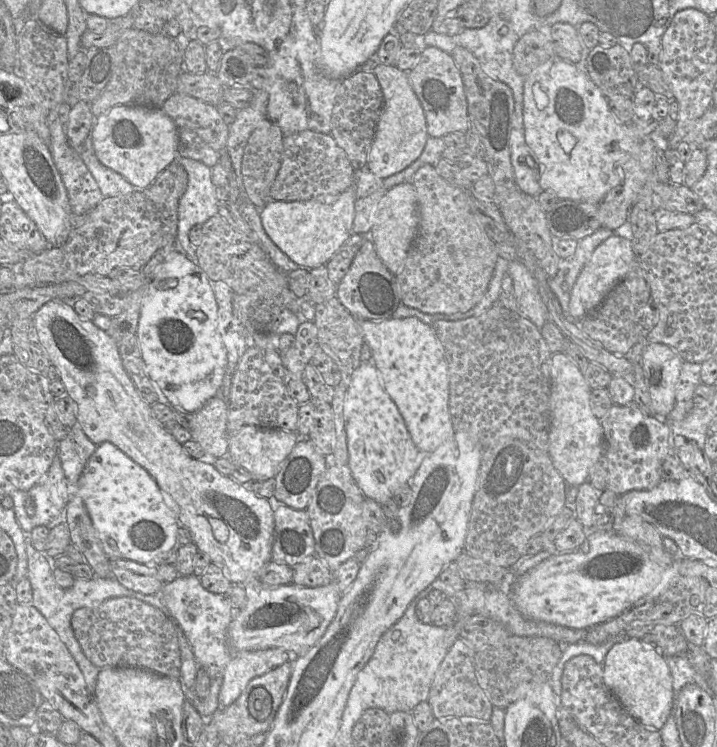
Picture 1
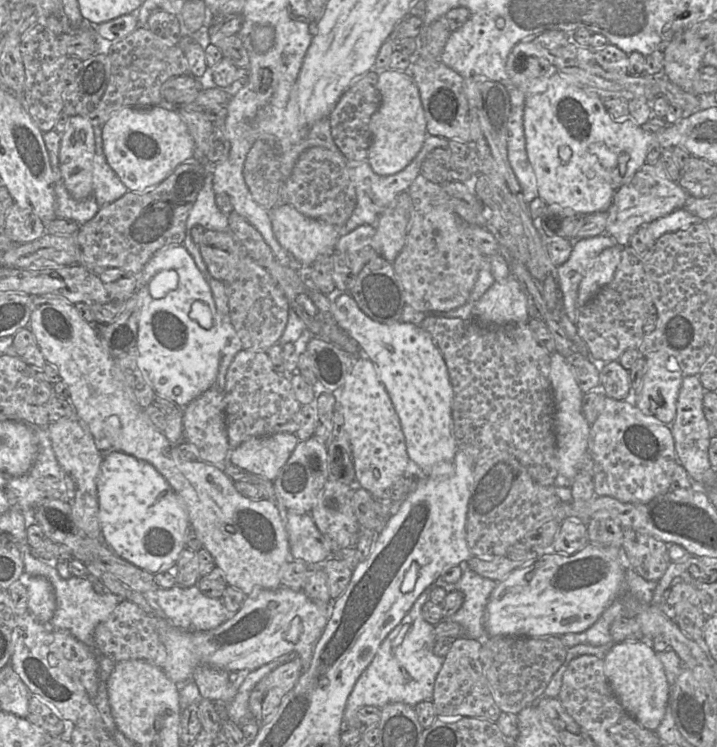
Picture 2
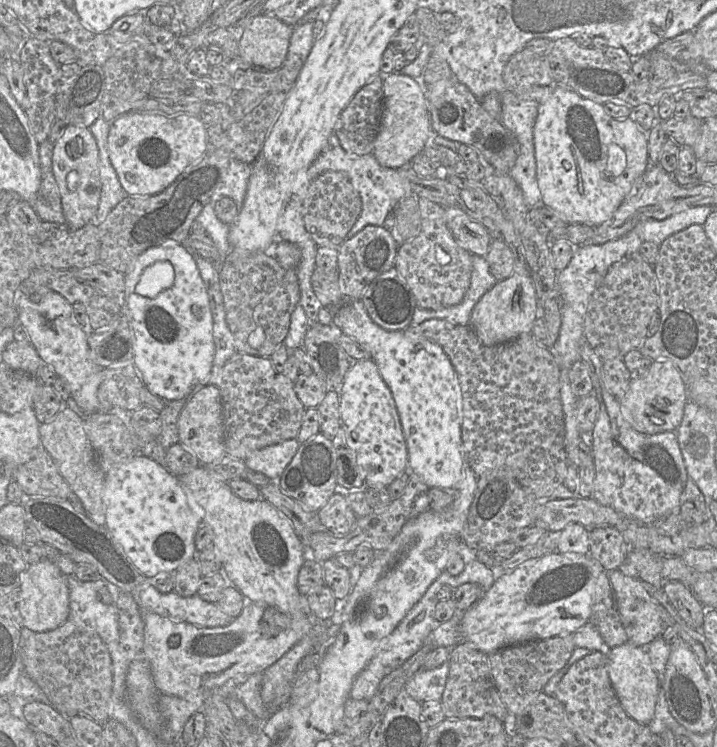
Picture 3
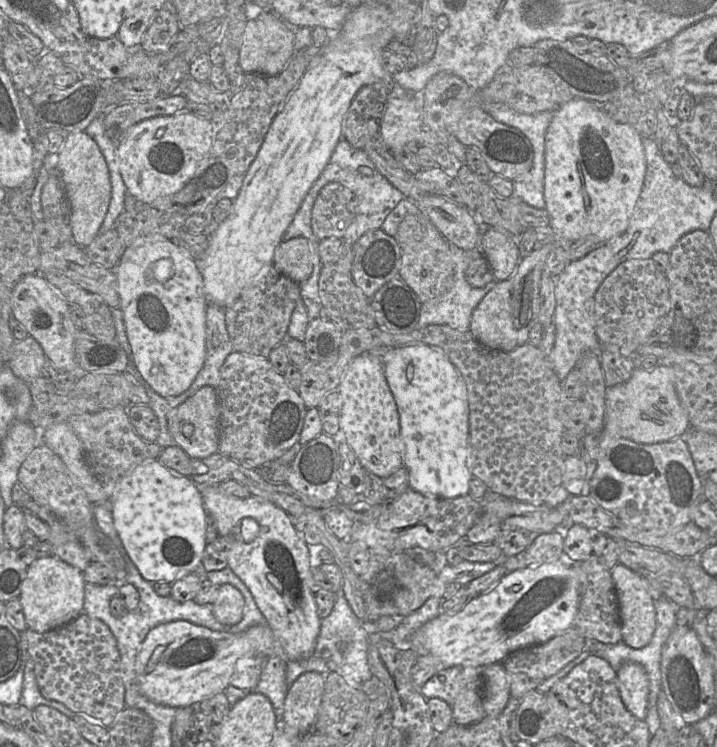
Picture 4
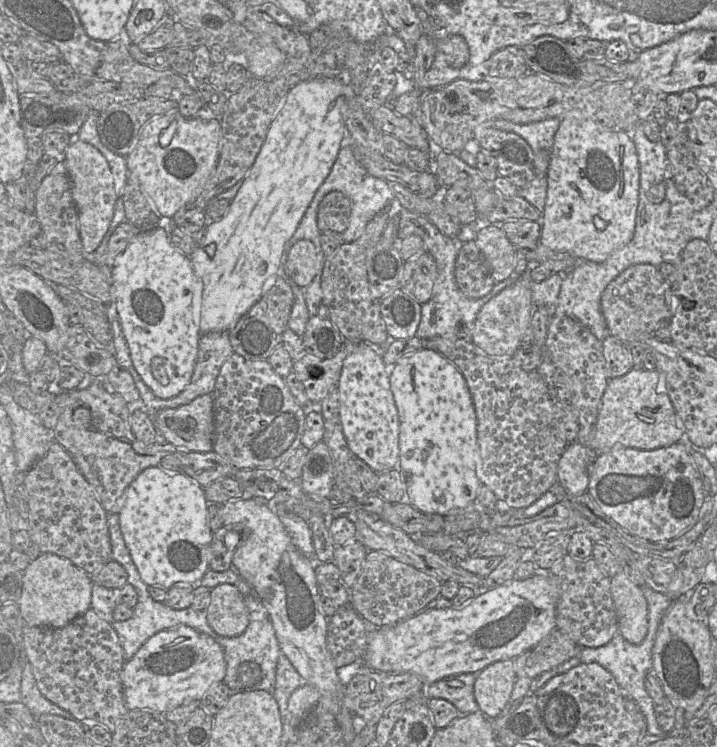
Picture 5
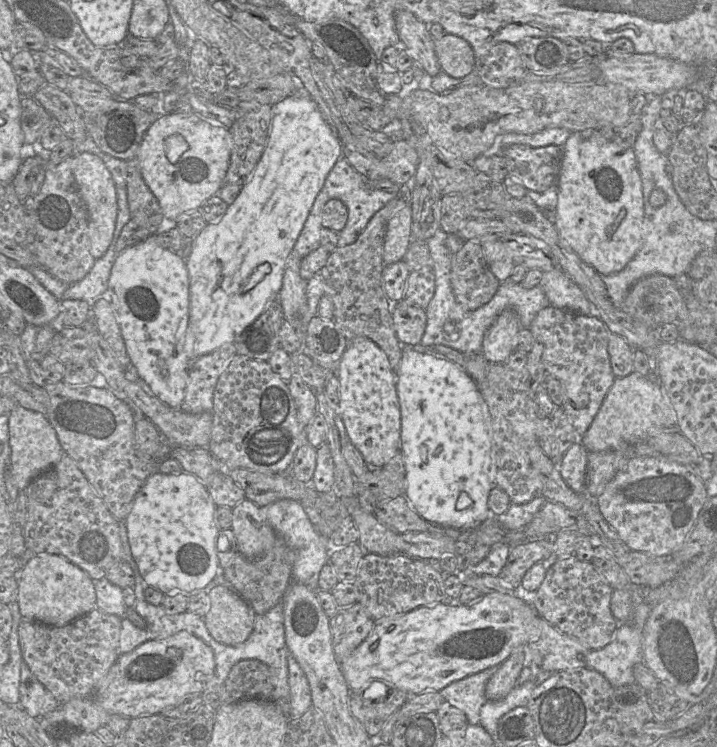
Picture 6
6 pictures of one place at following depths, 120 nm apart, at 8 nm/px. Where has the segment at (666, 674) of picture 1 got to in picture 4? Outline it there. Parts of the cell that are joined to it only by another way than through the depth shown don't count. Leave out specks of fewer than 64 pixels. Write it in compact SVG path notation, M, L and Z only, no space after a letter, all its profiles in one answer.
M628 662L616 672L619 695L625 708L636 718L644 720L648 709L649 685L643 666Z

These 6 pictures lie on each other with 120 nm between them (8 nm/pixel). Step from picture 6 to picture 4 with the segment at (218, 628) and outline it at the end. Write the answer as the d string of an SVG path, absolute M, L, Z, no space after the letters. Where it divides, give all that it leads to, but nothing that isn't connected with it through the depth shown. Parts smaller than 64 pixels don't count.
M223 584L218 588L212 610L220 623L232 626L242 620L244 605L244 598L240 591L231 584Z

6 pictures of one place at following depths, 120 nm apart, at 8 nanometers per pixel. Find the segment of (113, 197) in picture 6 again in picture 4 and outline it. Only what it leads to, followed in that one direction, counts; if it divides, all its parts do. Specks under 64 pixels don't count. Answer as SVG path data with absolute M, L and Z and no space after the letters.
M85 131L71 132L58 152L57 172L70 206L72 241L85 248L99 235L111 199L111 180L105 158Z

